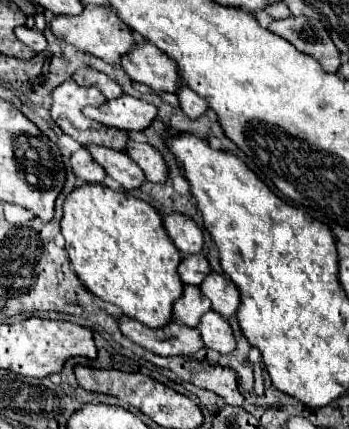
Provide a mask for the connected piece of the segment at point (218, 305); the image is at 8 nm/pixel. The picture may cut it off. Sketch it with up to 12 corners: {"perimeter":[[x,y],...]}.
{"perimeter":[[212,271],[200,285],[212,309],[228,319],[240,293],[226,275]]}

